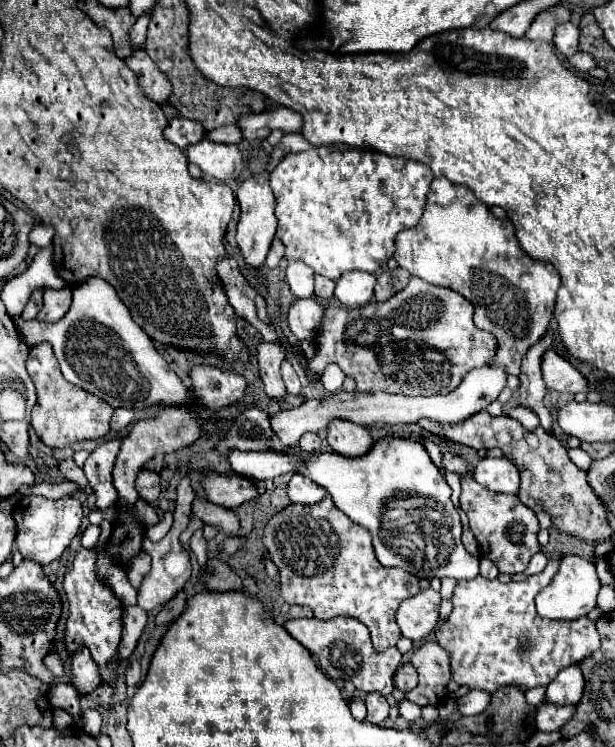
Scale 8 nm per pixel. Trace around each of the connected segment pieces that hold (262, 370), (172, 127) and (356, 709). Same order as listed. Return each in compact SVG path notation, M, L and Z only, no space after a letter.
M259 340L257 344L257 360L259 360L259 374L265 384L265 394L273 400L281 400L285 396L285 386L279 374L279 366L285 358L285 346L281 340Z
M171 118L165 128L165 138L186 150L188 145L195 144L204 138L204 128L197 120Z
M349 698L347 702L349 702L353 718L359 720L359 722L363 722L367 718L367 706L365 706L365 702L361 698Z

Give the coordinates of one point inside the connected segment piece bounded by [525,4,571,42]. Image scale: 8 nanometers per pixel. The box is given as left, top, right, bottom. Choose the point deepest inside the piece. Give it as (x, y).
(543, 28)

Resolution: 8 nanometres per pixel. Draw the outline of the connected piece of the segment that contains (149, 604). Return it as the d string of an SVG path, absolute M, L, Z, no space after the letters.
M183 478L183 480L179 482L179 486L177 486L177 500L175 500L177 508L175 508L175 514L173 514L173 516L175 516L175 522L173 522L170 531L166 534L165 538L163 538L161 542L157 542L157 544L149 542L146 535L143 537L142 550L149 552L149 556L151 557L151 569L149 574L147 574L147 578L143 580L143 586L137 590L137 606L141 606L141 608L147 610L147 612L151 612L151 610L155 610L155 608L167 604L167 602L185 586L185 582L187 582L189 576L191 576L191 564L189 564L187 552L183 550L179 537L189 523L189 516L191 516L191 508L189 508L189 506L191 506L193 498L195 498L195 494L193 494L193 488L191 488L191 484L189 484L189 478Z

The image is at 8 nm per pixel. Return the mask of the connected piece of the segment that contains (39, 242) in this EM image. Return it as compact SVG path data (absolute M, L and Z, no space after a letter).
M37 224L31 234L29 234L29 242L35 244L37 248L49 248L51 246L51 240L53 240L53 230L51 226L43 226L43 224Z

